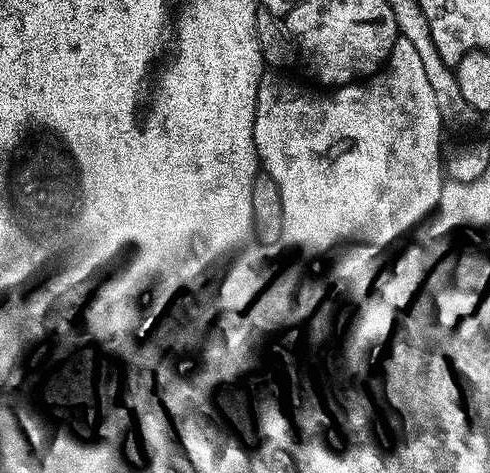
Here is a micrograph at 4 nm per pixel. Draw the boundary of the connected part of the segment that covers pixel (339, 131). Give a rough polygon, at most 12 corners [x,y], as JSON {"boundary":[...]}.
{"boundary":[[402,36],[253,120],[303,254],[391,248],[441,200],[445,133]]}

